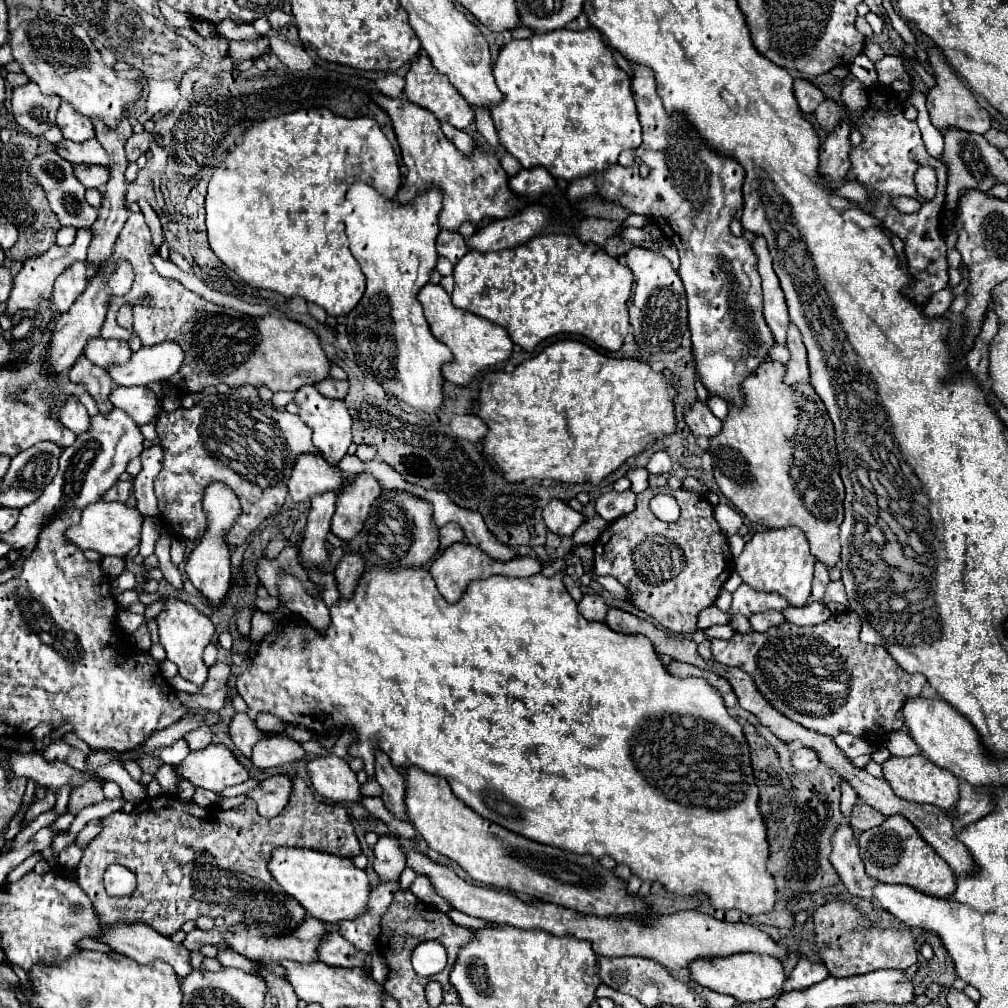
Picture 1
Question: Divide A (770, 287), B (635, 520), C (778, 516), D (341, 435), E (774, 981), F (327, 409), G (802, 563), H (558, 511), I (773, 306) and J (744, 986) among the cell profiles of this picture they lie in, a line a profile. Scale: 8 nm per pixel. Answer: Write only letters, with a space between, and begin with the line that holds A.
A I
B
C
D F
E J
G
H

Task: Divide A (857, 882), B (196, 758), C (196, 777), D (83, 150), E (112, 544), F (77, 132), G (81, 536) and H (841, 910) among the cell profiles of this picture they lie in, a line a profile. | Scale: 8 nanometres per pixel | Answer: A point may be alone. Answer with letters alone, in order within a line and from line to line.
A
B C
D
E G
F
H

